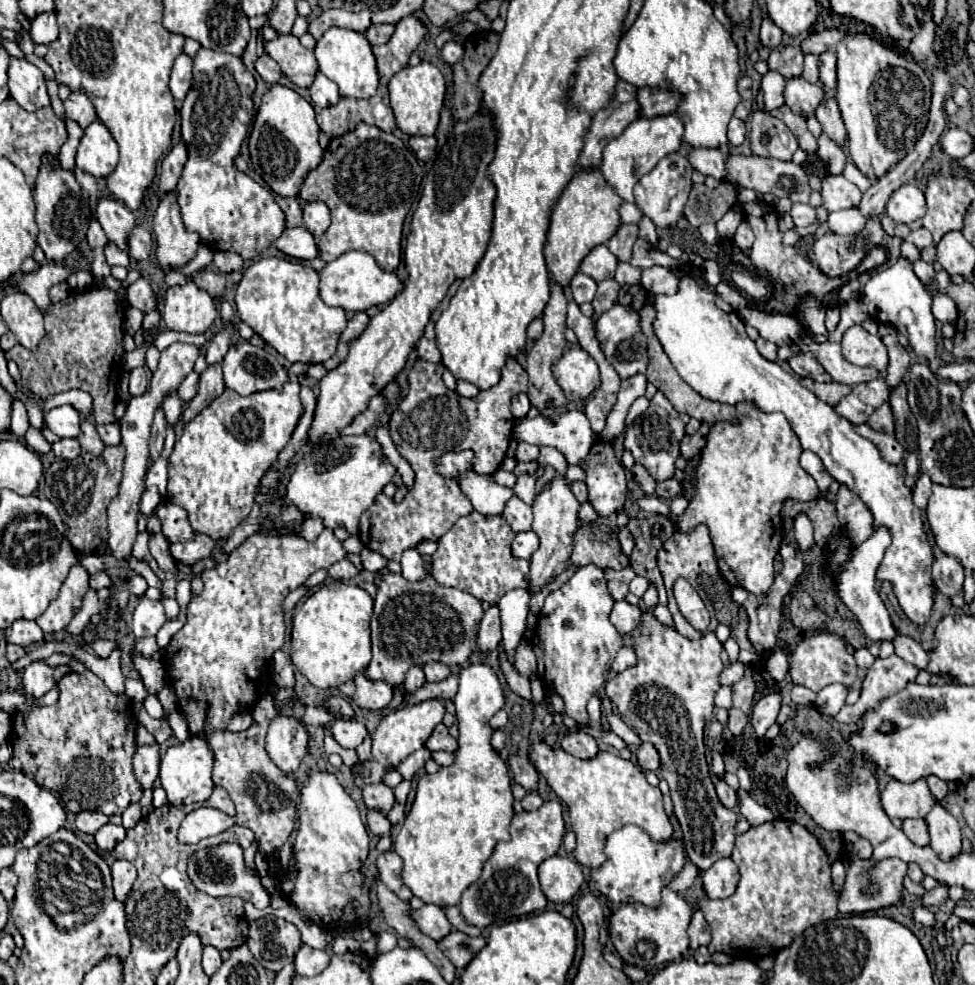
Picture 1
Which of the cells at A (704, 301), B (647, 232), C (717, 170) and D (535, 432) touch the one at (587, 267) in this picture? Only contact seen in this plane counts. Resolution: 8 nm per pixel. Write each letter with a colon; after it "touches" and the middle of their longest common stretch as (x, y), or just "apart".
A: apart
B: apart
C: apart
D: apart

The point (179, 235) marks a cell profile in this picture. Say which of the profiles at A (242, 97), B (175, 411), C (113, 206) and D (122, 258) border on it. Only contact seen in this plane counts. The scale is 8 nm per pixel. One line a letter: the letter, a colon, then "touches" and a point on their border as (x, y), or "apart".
A: touches (182, 219)
B: apart
C: apart
D: apart

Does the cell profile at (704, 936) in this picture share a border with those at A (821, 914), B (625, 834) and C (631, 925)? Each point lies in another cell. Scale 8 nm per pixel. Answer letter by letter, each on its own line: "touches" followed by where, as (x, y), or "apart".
A: touches (708, 924)
B: apart
C: touches (687, 932)

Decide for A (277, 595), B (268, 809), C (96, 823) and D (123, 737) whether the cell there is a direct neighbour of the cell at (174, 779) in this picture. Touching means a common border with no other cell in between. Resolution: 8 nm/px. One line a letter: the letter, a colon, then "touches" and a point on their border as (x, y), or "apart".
A: touches (199, 737)
B: touches (213, 763)
C: apart
D: apart

